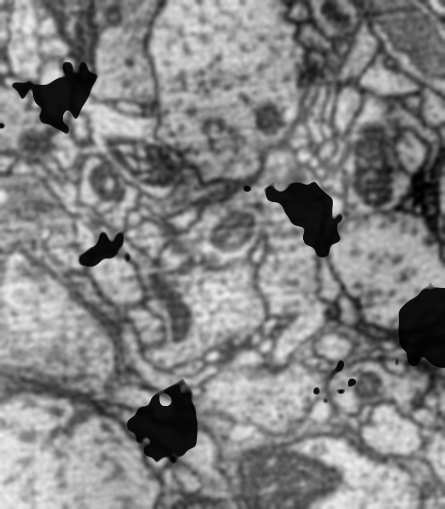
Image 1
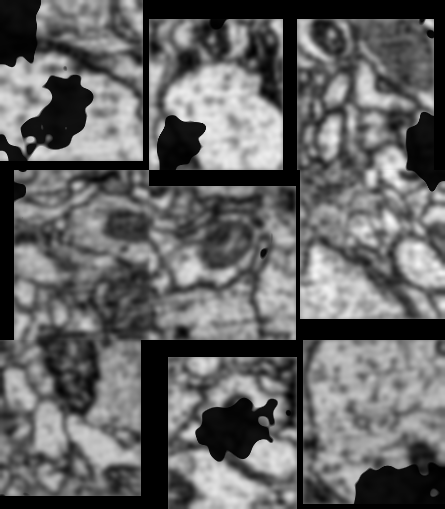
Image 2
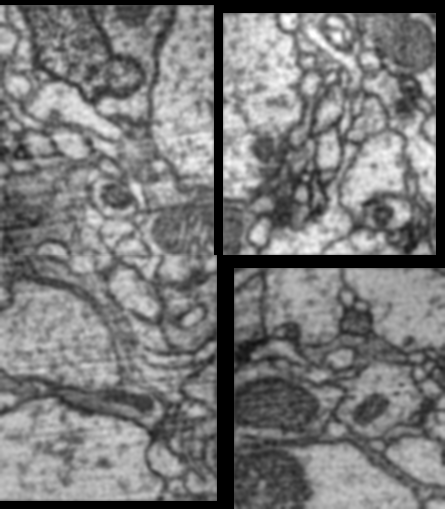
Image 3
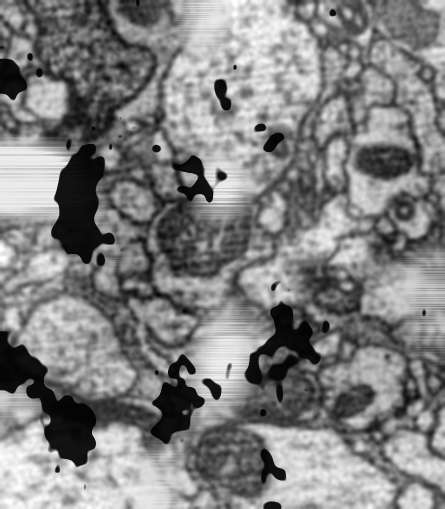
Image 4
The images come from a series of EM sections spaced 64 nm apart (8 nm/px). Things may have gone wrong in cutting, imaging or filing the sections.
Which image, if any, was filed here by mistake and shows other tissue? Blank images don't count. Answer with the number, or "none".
none

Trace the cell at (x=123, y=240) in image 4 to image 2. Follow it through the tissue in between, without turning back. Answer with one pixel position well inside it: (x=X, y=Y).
(x=416, y=202)

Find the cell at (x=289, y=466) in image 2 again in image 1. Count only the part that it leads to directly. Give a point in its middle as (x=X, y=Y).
(x=388, y=433)

